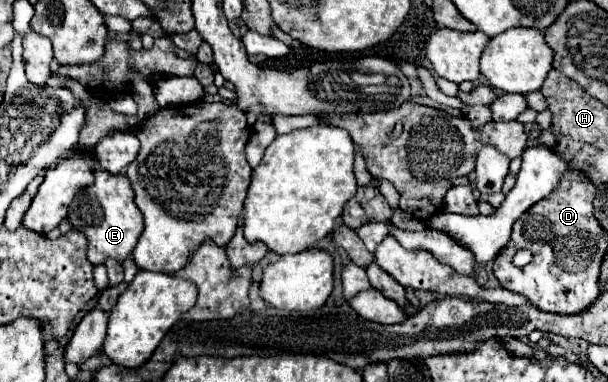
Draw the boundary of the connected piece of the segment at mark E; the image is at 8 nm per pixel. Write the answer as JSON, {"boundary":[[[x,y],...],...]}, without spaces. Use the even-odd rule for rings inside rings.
{"boundary":[[[94,170],[94,182],[86,186],[76,200],[68,206],[68,220],[70,224],[80,230],[88,238],[88,260],[92,264],[104,264],[104,258],[116,258],[124,262],[124,258],[134,250],[144,220],[142,214],[136,210],[132,188],[126,174],[108,174],[106,170]]]}

